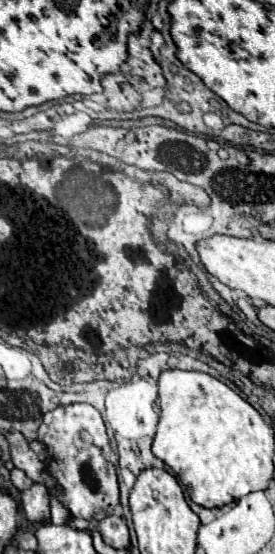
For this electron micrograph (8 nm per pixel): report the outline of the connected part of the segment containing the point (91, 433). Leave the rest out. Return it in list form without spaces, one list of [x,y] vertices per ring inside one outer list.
[[[90,404],[58,406],[44,414],[38,428],[38,440],[46,446],[46,468],[58,484],[58,500],[84,520],[110,516],[118,502],[116,468],[110,462],[110,442],[100,412]]]

